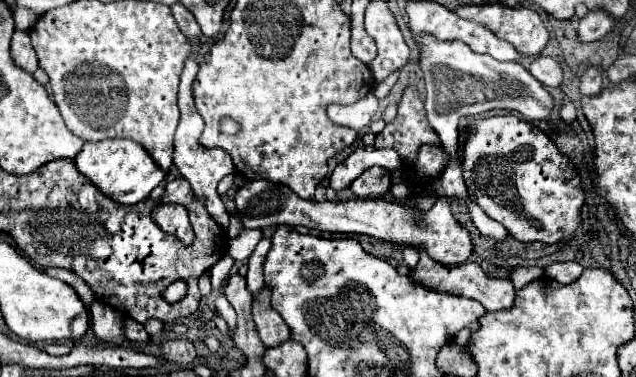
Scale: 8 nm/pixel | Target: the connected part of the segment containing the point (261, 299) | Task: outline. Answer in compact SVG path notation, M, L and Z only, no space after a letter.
M263 288L253 300L253 320L257 324L259 338L265 346L277 346L291 338L291 332L283 318L269 304L269 290Z

